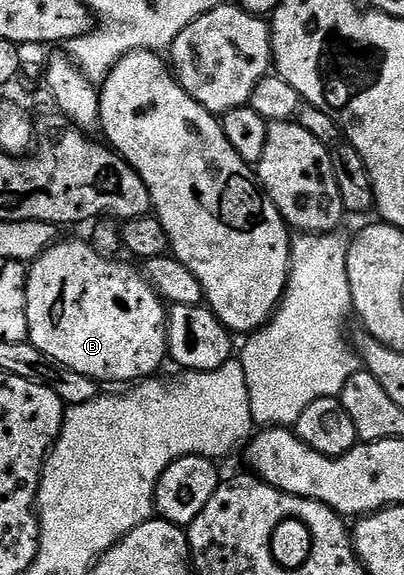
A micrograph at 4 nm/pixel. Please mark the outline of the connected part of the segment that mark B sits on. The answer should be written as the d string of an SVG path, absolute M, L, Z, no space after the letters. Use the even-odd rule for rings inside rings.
M91 241L64 242L56 245L27 267L25 284L26 320L29 321L27 341L34 348L54 356L58 364L95 378L97 383L148 380L168 358L168 310L166 303L139 269L115 257L99 255Z

